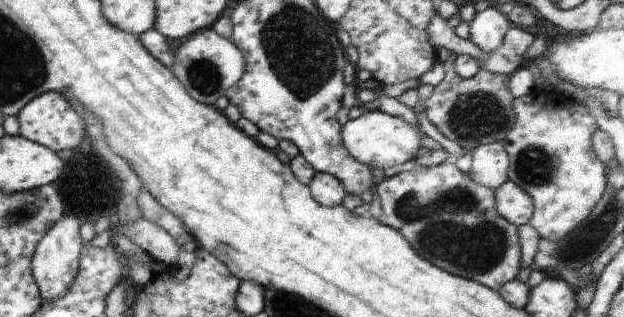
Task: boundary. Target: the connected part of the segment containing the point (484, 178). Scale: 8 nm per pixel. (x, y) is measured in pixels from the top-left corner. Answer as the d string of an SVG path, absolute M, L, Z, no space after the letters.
M502 142L487 143L478 146L470 152L472 155L472 168L469 171L470 179L478 185L498 189L507 178L509 159Z

